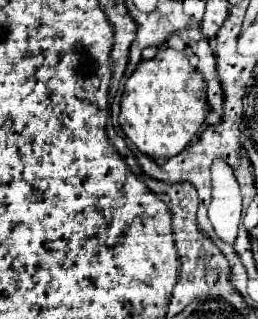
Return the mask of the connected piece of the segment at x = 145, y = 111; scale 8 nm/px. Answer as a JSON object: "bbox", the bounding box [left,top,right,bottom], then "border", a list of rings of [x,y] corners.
{"bbox":[119,47,205,159],"border":[[[159,47],[155,59],[141,61],[125,83],[119,123],[137,149],[151,159],[171,159],[179,155],[205,123],[205,81],[189,63],[187,51]]]}

